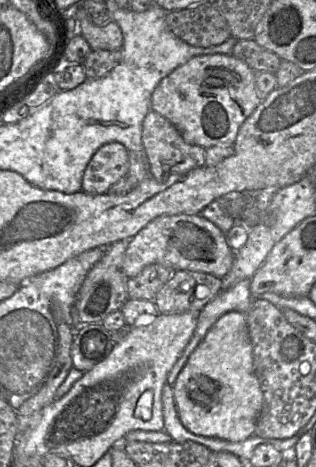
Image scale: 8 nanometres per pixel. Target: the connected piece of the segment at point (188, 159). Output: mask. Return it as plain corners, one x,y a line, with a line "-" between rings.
152,110
143,120
142,143
148,174
157,181
165,181
170,175
183,175
205,165
206,149
185,142
176,126

